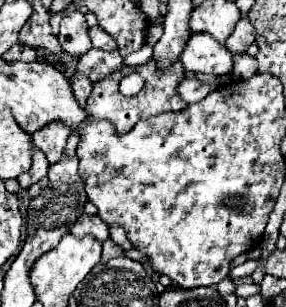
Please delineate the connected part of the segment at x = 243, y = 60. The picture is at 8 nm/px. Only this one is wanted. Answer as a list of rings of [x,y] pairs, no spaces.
[[[247,52],[235,56],[233,54],[233,76],[237,80],[245,80],[257,72],[257,60],[255,56],[249,56]]]

